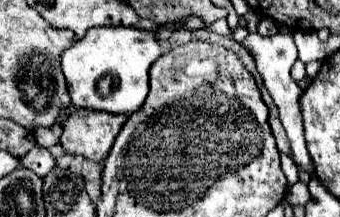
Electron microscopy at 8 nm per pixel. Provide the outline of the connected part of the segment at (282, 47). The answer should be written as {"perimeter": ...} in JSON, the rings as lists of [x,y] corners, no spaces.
{"perimeter":[[[249,33],[245,37],[245,41],[241,43],[241,47],[245,47],[251,53],[251,57],[255,59],[257,71],[259,71],[259,75],[263,79],[263,85],[267,87],[269,95],[273,97],[275,105],[279,107],[279,119],[281,119],[281,123],[283,123],[283,127],[287,131],[287,137],[289,137],[289,143],[291,143],[291,151],[293,151],[295,163],[299,163],[301,167],[305,167],[313,175],[311,157],[309,157],[309,151],[305,147],[305,137],[303,137],[303,119],[299,115],[299,97],[301,97],[303,91],[291,79],[291,67],[297,61],[297,47],[295,47],[293,35],[277,33],[273,37],[261,37],[259,33]]]}

